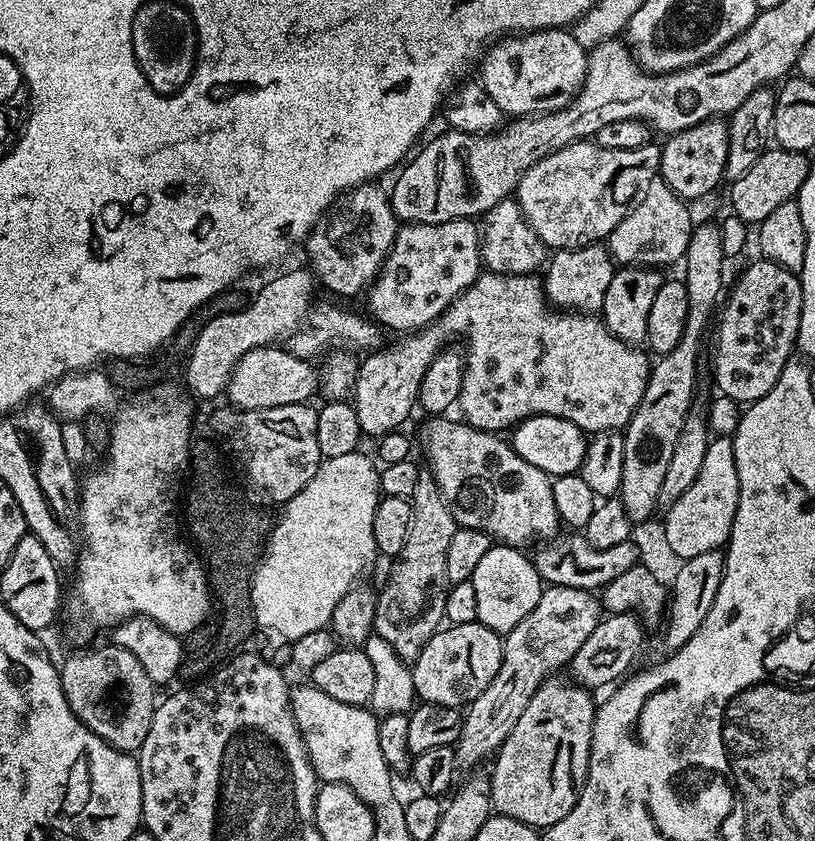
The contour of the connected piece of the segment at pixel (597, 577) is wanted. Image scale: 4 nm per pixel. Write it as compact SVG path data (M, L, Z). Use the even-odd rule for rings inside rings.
M583 534L557 535L547 541L534 555L534 563L541 581L545 585L570 586L581 588L587 592L602 590L605 585L618 578L618 574L626 574L635 564L641 563L640 552L635 548L631 539L618 542L618 546L610 546L607 550L598 550L590 546L590 542Z

